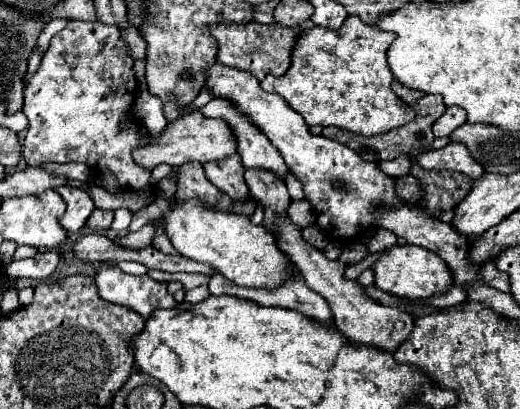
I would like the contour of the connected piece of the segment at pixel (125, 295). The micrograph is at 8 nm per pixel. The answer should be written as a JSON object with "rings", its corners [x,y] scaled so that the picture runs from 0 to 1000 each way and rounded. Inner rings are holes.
{"rings":[[[223,650],[192,655],[185,665],[185,699],[188,699],[188,714],[192,714],[196,733],[215,738],[215,743],[250,748],[273,778],[285,778],[292,768],[292,758],[300,758],[300,753],[331,753],[338,743],[335,729],[331,729],[331,719],[323,719],[323,709],[319,709],[319,689],[292,685],[288,675],[254,675],[254,670],[235,665]]]}

